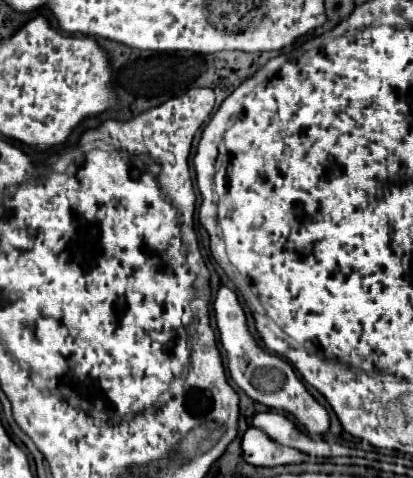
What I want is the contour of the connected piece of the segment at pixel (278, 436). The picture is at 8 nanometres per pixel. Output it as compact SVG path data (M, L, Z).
M264 411L264 413L258 413L254 419L252 419L252 427L264 431L272 441L280 443L280 445L286 445L286 447L292 447L292 449L300 449L302 453L306 455L312 455L312 457L337 457L337 456L349 456L349 457L367 457L368 453L364 455L358 455L358 451L354 451L355 448L349 448L338 443L328 443L324 439L316 439L316 437L310 437L308 433L300 431L286 415L278 413L278 411Z

